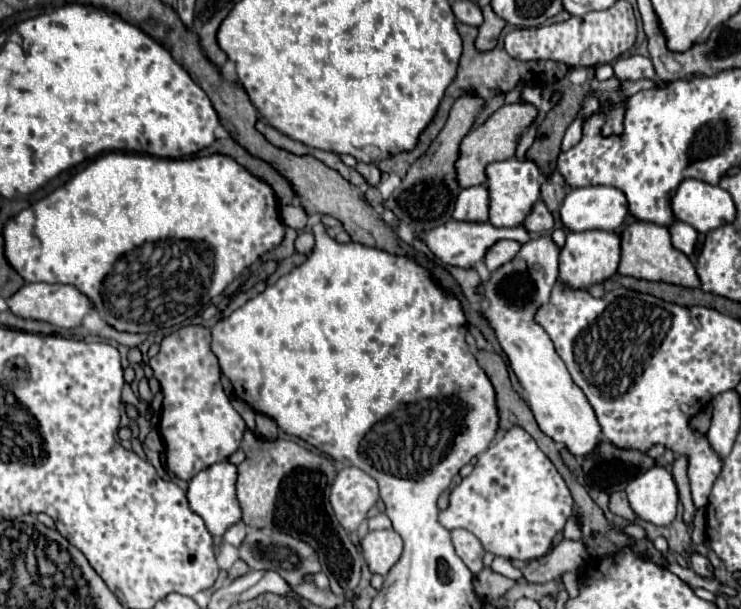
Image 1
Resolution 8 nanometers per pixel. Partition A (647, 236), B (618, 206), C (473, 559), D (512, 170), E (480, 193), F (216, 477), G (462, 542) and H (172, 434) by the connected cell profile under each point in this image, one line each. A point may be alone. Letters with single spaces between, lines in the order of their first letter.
A
B
C G
D
E
F
H

